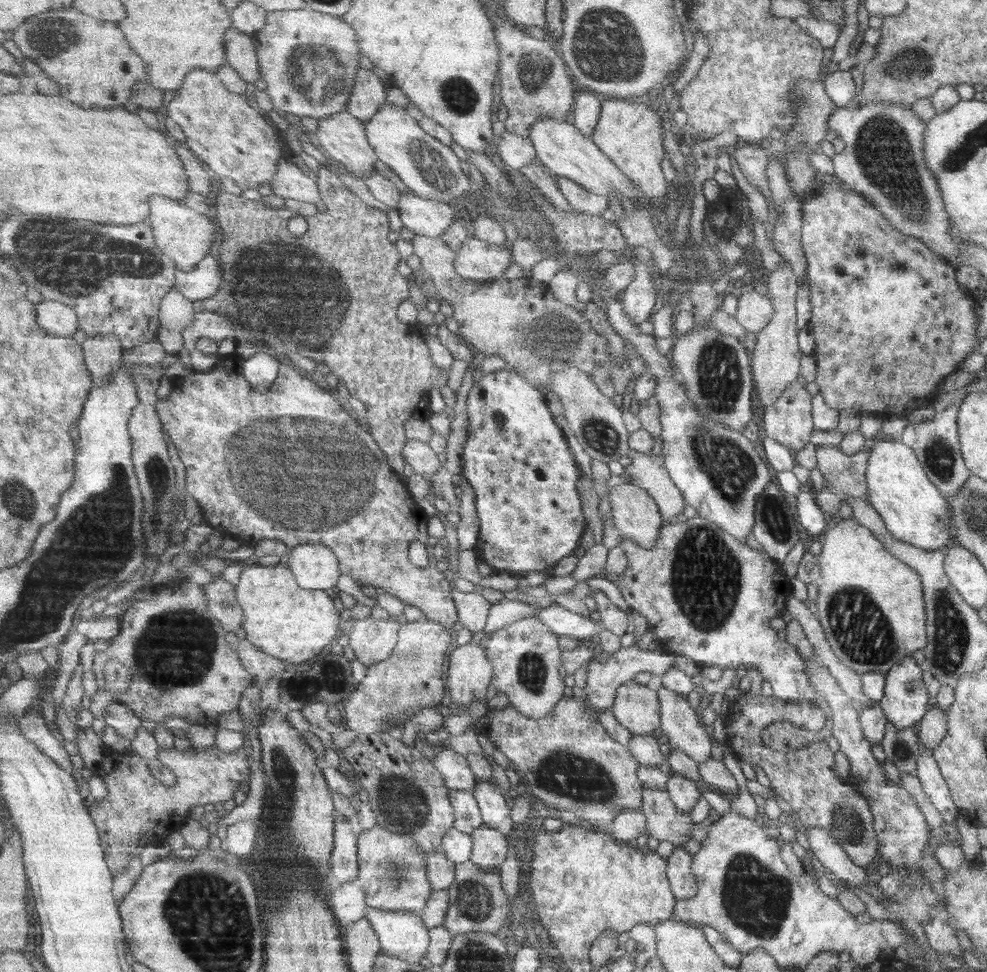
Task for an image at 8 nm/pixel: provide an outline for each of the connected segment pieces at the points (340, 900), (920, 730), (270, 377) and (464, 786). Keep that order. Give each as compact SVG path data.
M358 881L344 882L331 892L330 903L334 916L344 929L366 916L366 892Z
M936 705L929 707L915 727L915 733L923 752L935 748L946 731L946 711Z
M254 354L248 359L243 359L242 371L252 389L257 392L269 392L274 382L281 375L281 366L275 356L269 354Z
M443 749L433 761L450 789L471 791L476 787L478 778L471 770L468 758L463 754L452 749Z

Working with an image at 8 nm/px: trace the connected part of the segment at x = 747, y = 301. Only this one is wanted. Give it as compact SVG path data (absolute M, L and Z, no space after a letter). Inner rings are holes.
M753 290L739 295L734 317L751 338L763 330L771 318L772 312L769 299Z

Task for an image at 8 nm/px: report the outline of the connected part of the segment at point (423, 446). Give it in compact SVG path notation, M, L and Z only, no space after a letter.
M408 439L408 444L404 448L404 457L409 472L415 472L425 478L437 474L442 466L433 447L420 440Z

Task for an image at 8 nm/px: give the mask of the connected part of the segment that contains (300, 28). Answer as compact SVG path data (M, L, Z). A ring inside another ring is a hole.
M310 8L269 11L267 14L267 25L252 38L262 79L276 110L318 120L347 111L360 70L359 54L362 51L357 32L343 18Z

